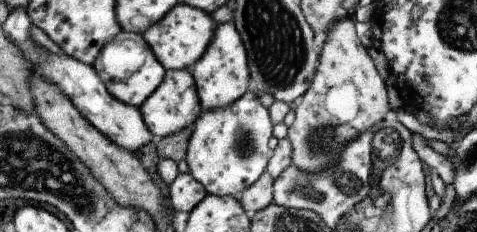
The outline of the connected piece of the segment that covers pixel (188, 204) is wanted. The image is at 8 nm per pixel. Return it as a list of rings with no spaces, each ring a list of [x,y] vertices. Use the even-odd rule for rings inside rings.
[[[188,172],[178,173],[168,185],[168,198],[173,210],[189,212],[206,194]]]

